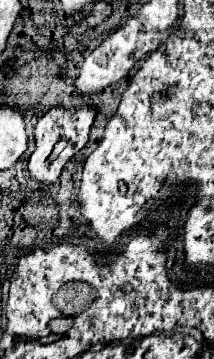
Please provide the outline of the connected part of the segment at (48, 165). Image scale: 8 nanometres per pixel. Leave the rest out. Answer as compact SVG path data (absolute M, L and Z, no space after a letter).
M82 105L82 107L52 107L34 127L36 137L36 149L28 159L28 169L36 181L42 183L56 183L60 179L62 167L68 163L68 159L78 153L86 143L88 135L96 117L96 109Z

